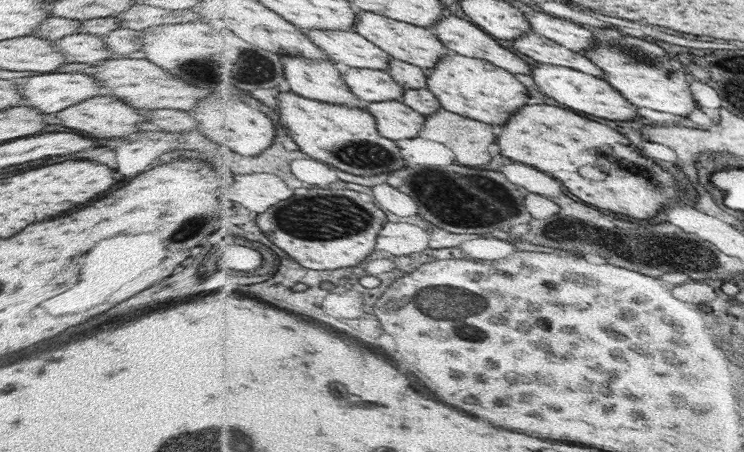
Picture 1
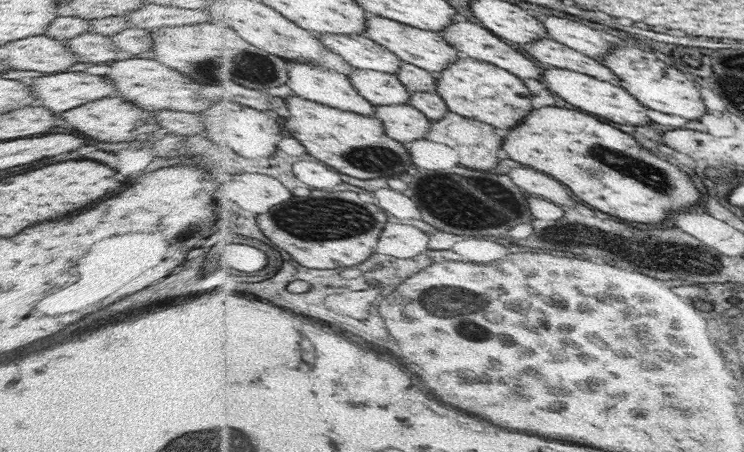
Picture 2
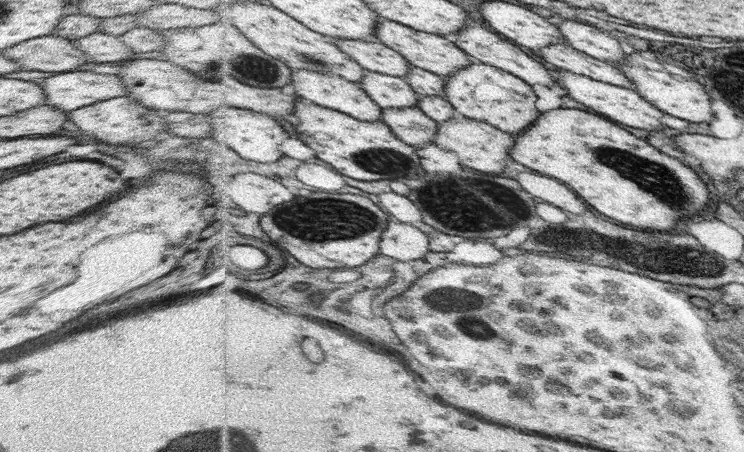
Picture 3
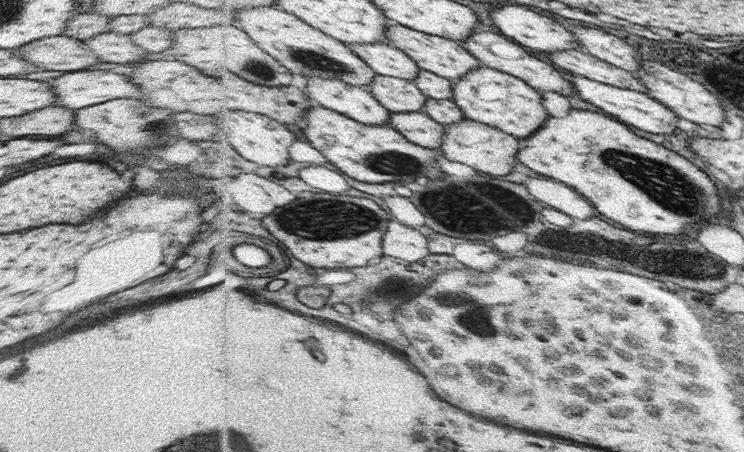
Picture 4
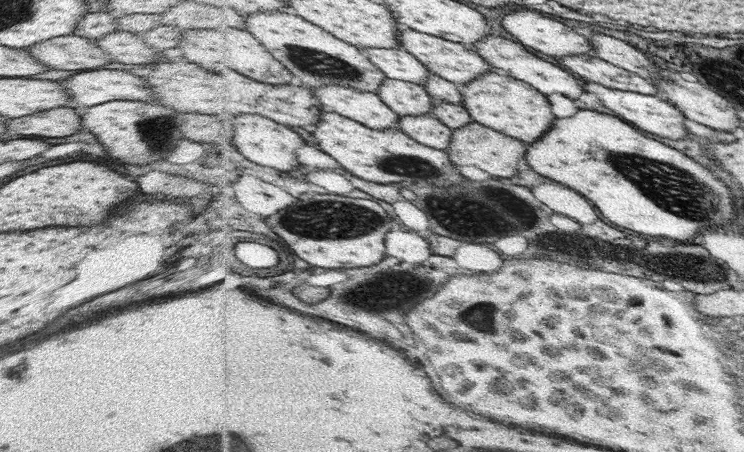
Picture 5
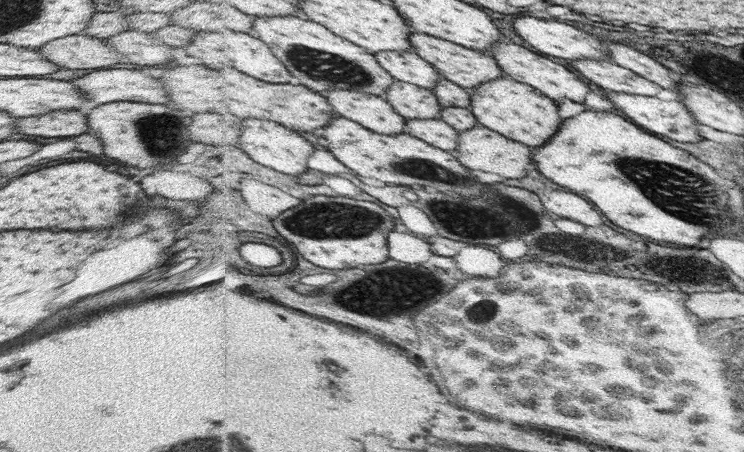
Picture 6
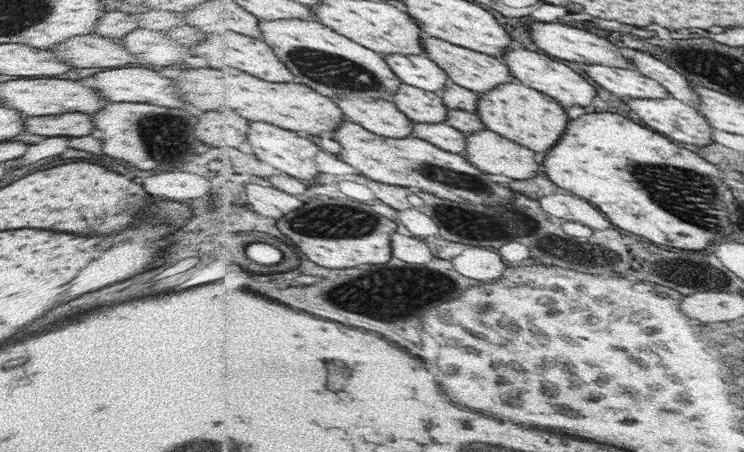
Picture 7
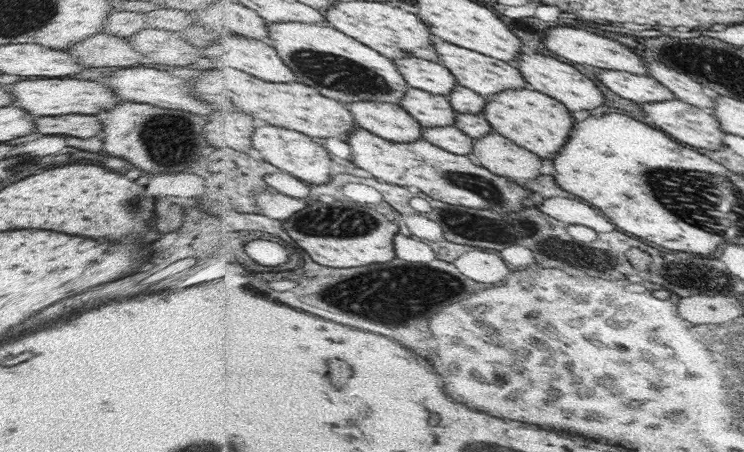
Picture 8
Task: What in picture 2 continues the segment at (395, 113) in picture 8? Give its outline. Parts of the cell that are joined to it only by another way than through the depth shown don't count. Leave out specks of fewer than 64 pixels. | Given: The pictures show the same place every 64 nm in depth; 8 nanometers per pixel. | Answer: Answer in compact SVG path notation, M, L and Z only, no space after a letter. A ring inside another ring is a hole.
M289 61L289 64L291 79L288 85L296 95L345 111L364 113L366 116L377 116L377 105L362 96L362 93L354 86L351 77L347 74L328 67L319 67L296 61Z

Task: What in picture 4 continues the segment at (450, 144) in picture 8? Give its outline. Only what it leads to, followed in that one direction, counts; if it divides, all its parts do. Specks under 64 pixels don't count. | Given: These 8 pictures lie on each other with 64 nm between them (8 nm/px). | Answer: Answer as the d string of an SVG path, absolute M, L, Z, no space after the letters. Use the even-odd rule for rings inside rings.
M425 111L393 112L391 125L404 133L414 144L426 148L441 148L446 134L446 124L434 120Z

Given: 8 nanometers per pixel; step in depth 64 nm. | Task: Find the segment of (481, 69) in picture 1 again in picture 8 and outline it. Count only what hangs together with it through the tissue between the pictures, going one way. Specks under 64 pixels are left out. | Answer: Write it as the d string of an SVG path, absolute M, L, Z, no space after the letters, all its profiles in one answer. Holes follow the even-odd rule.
M524 87L506 89L486 99L482 113L491 124L493 131L537 154L541 159L554 160L567 143L572 127L575 126L576 120L567 105L536 89Z

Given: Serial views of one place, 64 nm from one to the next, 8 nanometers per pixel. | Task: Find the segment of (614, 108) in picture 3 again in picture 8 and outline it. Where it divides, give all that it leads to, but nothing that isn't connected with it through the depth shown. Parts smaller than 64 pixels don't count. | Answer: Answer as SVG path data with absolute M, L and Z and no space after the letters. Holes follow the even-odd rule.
M678 99L639 104L639 108L643 110L643 116L646 116L654 126L658 126L660 130L680 143L712 150L720 150L720 147L723 147L722 138L726 132L720 128L720 123L712 112Z

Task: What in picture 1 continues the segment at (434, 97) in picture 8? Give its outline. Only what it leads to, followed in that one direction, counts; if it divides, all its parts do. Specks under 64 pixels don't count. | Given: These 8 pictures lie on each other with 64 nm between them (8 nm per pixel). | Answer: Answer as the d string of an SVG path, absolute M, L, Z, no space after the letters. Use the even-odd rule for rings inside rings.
M349 67L344 68L344 78L352 92L368 103L402 101L407 91L389 71Z

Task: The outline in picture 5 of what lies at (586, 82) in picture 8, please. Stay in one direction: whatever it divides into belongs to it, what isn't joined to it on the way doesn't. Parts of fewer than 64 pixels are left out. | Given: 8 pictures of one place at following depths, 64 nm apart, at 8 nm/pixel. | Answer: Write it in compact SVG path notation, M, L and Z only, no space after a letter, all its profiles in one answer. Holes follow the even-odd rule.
M486 35L483 39L469 46L484 57L493 68L504 75L527 82L532 88L539 89L546 96L549 94L561 94L571 99L578 99L582 92L585 92L580 82L570 74L570 71L562 70L562 67L554 66L550 62L539 58L537 55L526 51L523 44L495 35Z

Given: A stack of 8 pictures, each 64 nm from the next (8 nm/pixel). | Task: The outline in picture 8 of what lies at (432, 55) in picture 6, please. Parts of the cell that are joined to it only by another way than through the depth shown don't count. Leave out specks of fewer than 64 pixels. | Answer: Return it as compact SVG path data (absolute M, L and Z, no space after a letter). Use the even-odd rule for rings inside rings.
M440 37L435 38L435 45L441 56L441 63L445 64L456 75L459 84L467 86L483 97L498 94L506 89L530 88L526 80L523 79L522 73L514 64L491 56L484 56L484 53L474 52L472 49L452 44Z

